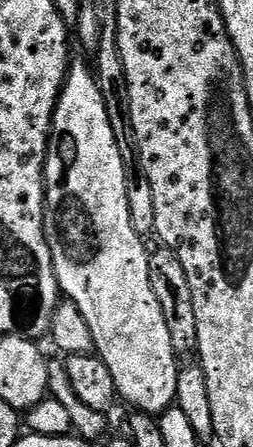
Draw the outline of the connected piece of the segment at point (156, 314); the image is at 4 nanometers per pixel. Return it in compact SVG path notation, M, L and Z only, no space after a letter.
M73 61L64 77L64 87L60 89L60 98L56 101L56 111L52 117L52 132L48 136L48 151L44 161L44 231L50 248L50 256L54 264L56 279L67 301L74 303L78 312L86 319L90 328L90 336L95 353L110 368L110 376L114 376L116 393L124 398L141 414L159 416L173 405L178 388L178 372L181 363L174 344L170 344L170 328L166 328L166 316L162 316L162 304L158 304L158 296L154 296L154 288L150 288L150 268L148 267L149 247L144 247L145 239L134 232L134 224L130 224L130 204L126 201L126 168L122 160L122 152L118 152L118 140L114 140L114 128L110 128L110 116L106 116L106 100L102 100L100 84L91 65Z

